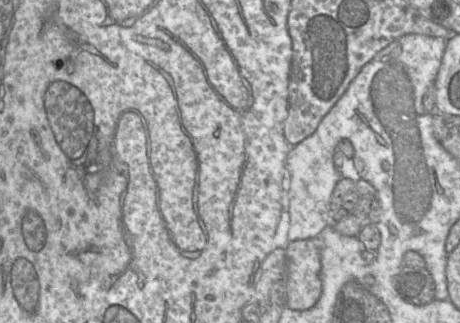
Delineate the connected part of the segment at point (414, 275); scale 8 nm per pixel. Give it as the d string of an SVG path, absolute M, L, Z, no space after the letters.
M403 265L393 278L393 285L408 303L425 305L435 299L435 282L424 268Z

